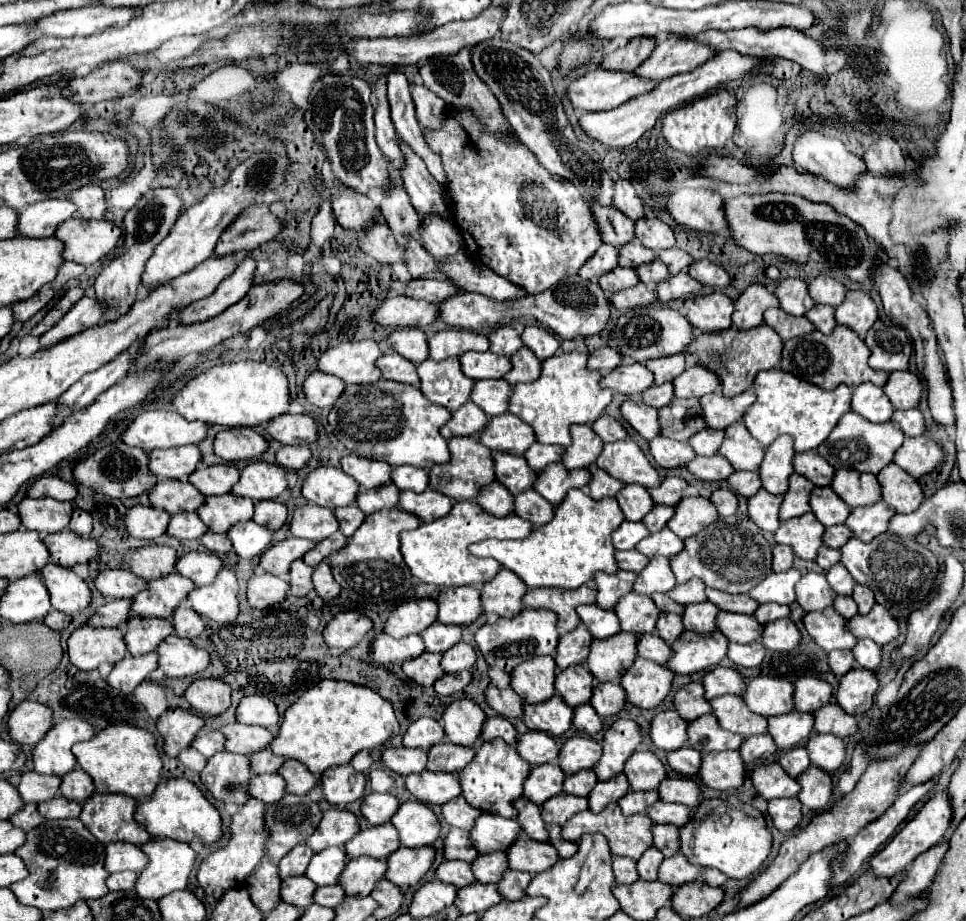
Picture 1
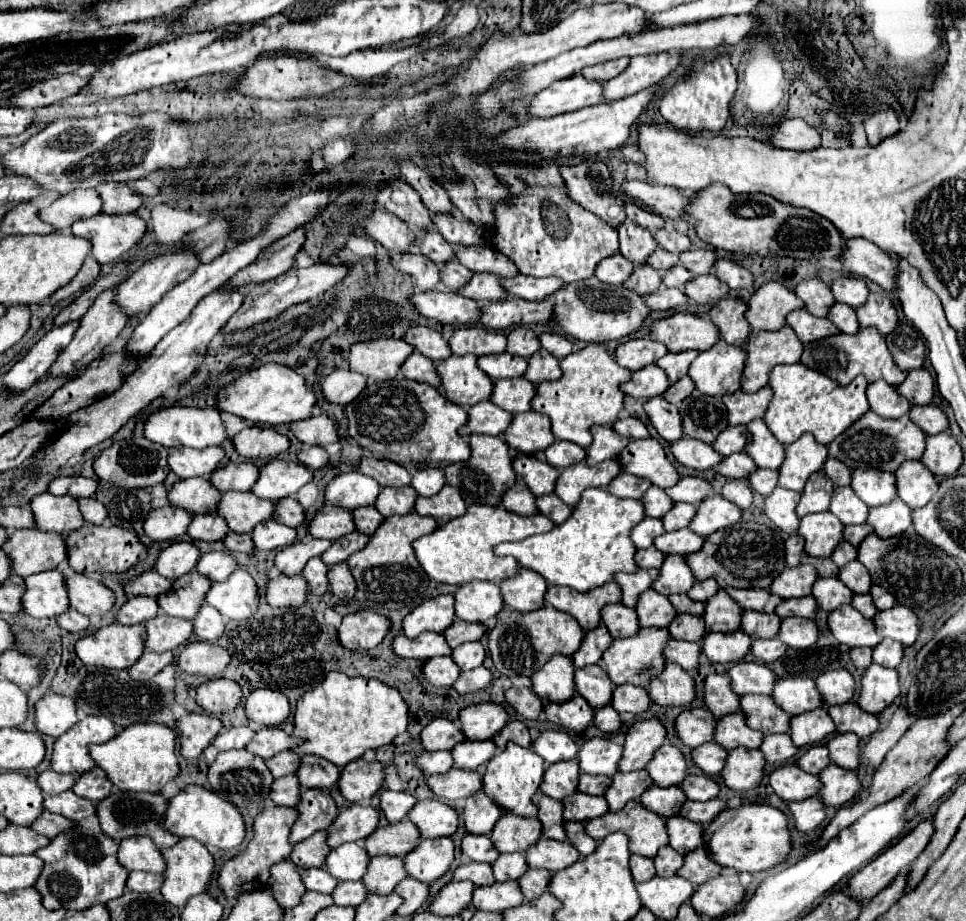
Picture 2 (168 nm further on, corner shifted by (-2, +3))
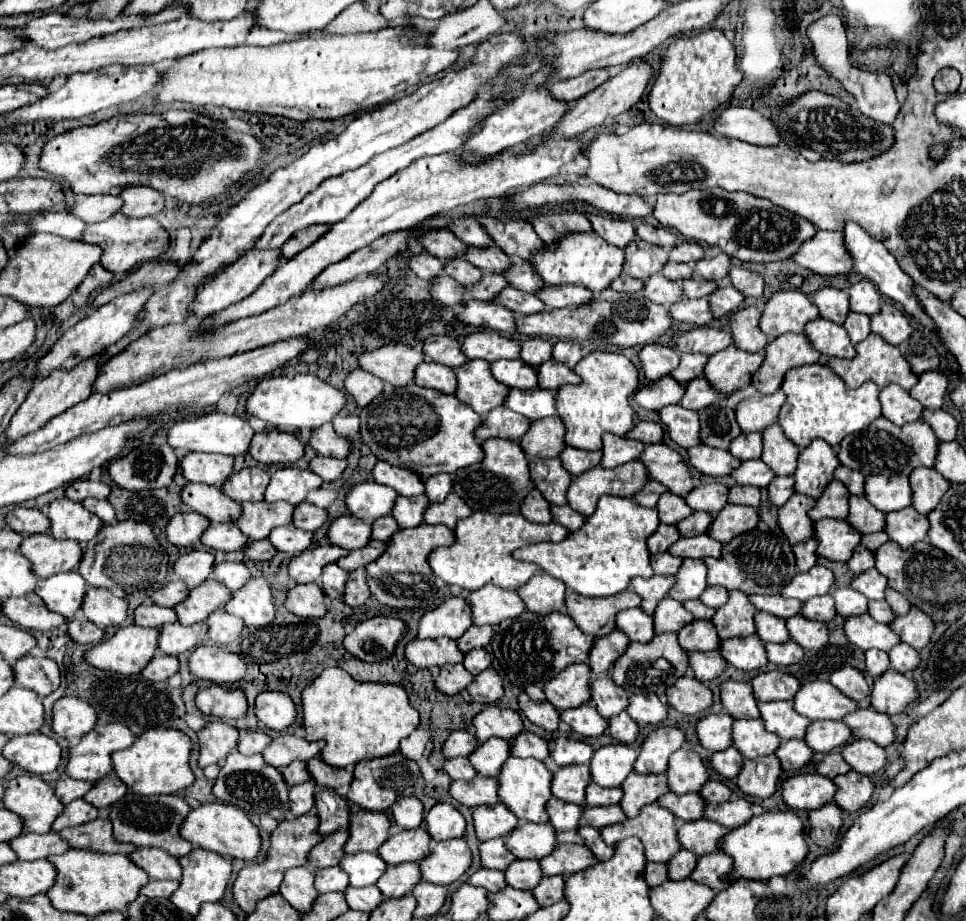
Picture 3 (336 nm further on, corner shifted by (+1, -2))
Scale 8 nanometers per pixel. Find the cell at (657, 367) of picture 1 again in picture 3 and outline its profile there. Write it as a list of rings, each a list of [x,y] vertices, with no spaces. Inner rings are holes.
[[[681,355],[681,363],[671,373],[671,377],[685,385],[685,383],[689,383],[691,379],[695,379],[703,373],[703,367],[707,365],[707,359],[709,359],[707,355]]]

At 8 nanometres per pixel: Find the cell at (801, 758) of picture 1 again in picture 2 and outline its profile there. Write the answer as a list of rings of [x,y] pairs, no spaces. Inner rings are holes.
[[[816,744],[816,746],[810,746],[796,762],[802,770],[810,772],[810,774],[818,774],[822,768],[826,768],[830,764],[830,758],[828,758],[828,748],[822,746],[822,744]]]

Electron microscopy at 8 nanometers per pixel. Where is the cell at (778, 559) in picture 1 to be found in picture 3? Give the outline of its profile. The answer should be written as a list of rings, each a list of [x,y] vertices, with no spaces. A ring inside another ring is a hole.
[[[809,539],[803,543],[793,545],[793,553],[797,557],[797,567],[799,571],[809,571],[811,567],[815,567],[819,563],[819,555],[817,555],[817,539]]]

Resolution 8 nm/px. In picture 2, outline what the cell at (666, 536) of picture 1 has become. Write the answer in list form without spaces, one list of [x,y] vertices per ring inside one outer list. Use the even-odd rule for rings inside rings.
[[[682,528],[682,530],[674,530],[674,532],[664,532],[662,536],[658,536],[654,540],[654,546],[664,552],[664,554],[692,554],[696,550],[702,548],[702,542],[704,538],[694,534],[692,530],[688,528]]]

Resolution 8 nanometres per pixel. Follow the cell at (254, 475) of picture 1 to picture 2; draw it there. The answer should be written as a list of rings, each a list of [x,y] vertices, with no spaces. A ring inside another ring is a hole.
[[[274,458],[260,468],[258,482],[254,482],[250,492],[276,502],[280,498],[296,494],[310,480],[312,472],[304,464],[290,464]]]

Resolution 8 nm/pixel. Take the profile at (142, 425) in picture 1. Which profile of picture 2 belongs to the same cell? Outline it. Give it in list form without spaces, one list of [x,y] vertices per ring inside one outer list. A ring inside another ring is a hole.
[[[170,406],[170,408],[162,408],[146,418],[144,436],[150,442],[158,442],[166,448],[172,448],[172,446],[206,448],[206,446],[220,446],[228,434],[226,434],[226,428],[222,426],[220,412],[214,408],[200,410],[200,408],[188,408],[188,406]]]

